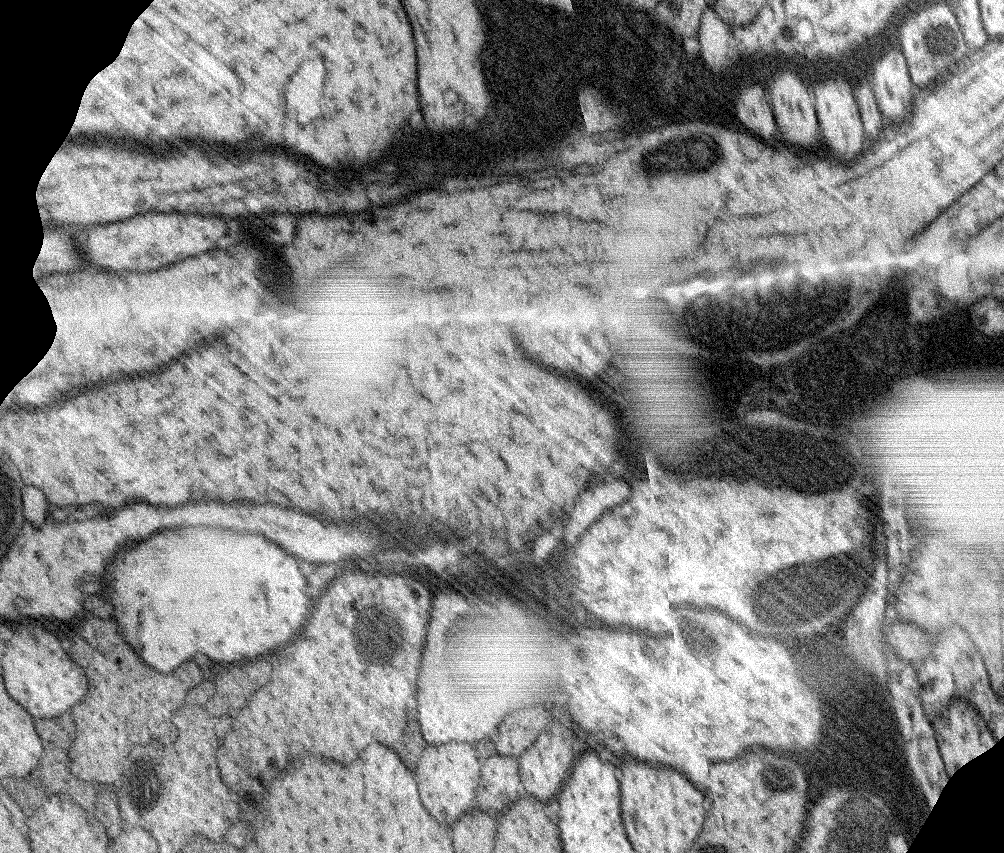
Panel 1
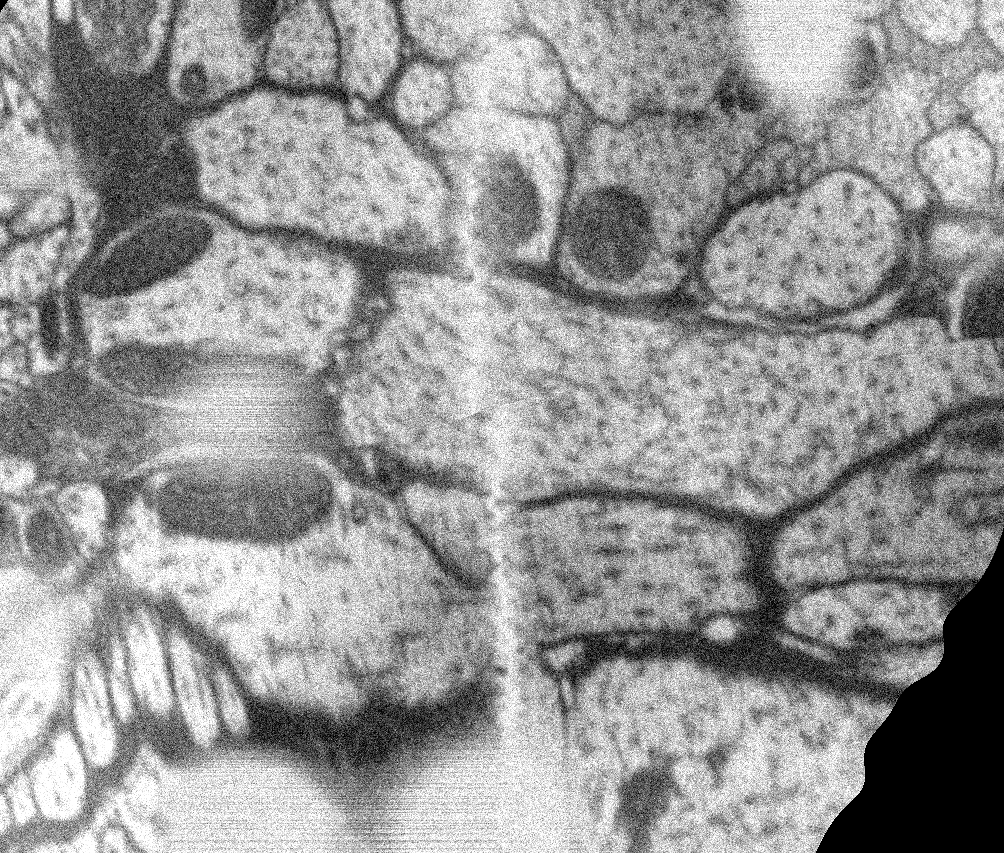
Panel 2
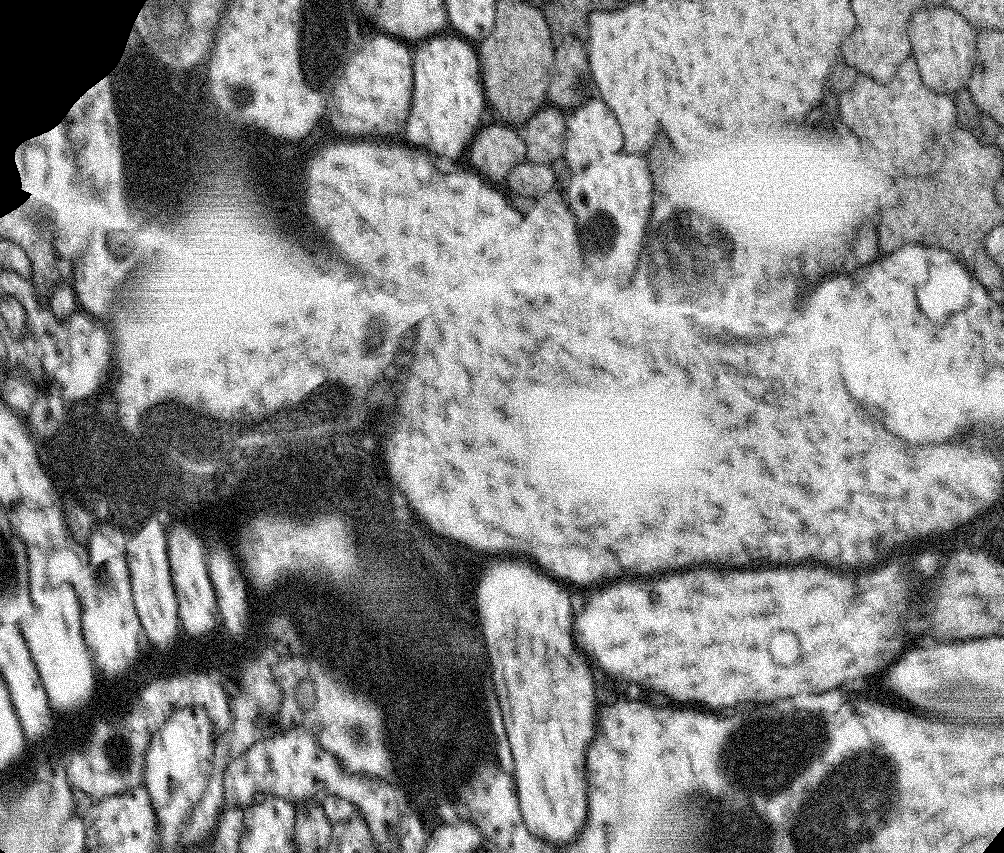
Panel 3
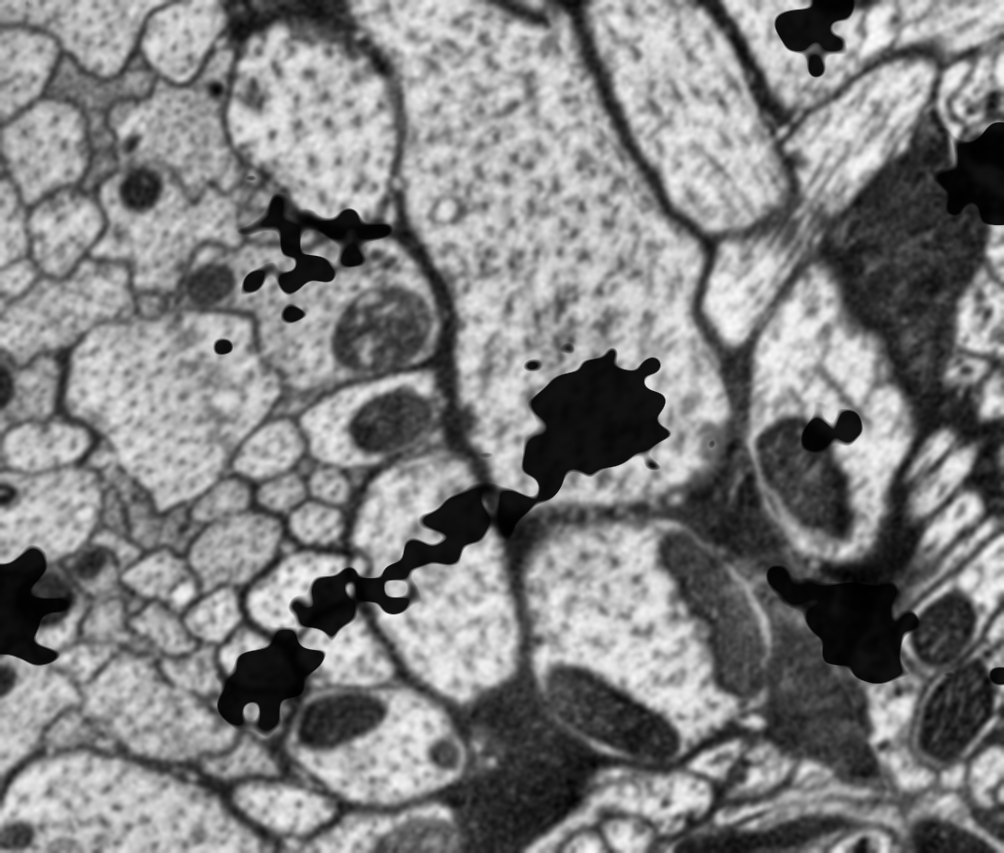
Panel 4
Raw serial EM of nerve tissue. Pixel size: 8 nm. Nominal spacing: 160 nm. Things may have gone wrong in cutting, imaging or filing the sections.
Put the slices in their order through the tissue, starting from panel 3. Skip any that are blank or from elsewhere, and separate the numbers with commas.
3, 4, 2, 1

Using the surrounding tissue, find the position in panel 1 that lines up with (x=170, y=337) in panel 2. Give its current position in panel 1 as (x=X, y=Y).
(x=799, y=495)

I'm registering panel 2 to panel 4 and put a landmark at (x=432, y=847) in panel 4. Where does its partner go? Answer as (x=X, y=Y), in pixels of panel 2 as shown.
(x=119, y=39)

